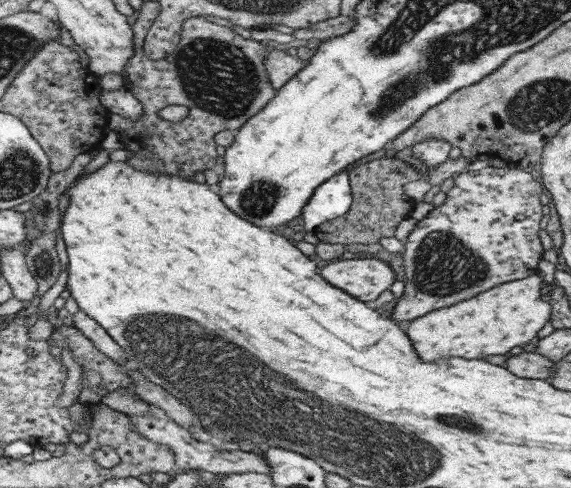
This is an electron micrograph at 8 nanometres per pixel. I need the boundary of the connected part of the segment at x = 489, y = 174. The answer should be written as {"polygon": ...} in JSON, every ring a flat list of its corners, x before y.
{"polygon":[[485,167,480,170,464,171,455,176,454,188,446,194,441,206,417,222,405,241,403,255,406,290,402,298,396,300,391,320,412,323,417,318,435,311,455,306,468,298,492,288,537,274,538,261,542,258,542,245,538,239,540,201,542,186,527,173,514,167]]}

